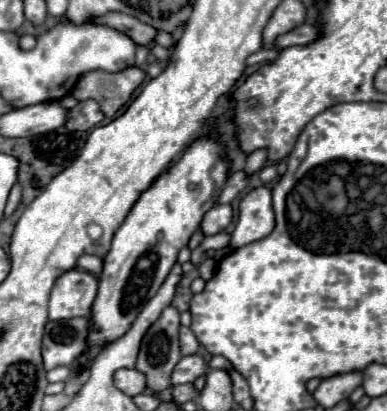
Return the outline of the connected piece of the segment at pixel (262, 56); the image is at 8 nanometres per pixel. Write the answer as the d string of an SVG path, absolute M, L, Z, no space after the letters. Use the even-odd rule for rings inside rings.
M259 50L247 58L247 64L253 66L253 64L263 64L263 62L273 62L277 58L277 54L279 54L279 50Z

